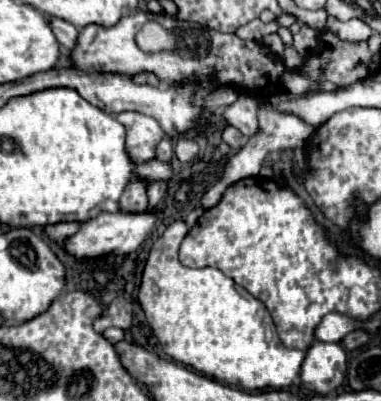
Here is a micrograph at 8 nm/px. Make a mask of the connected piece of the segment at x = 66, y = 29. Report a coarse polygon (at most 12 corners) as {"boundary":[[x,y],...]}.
{"boundary":[[51,19],[61,47],[71,55],[79,29],[63,19]]}

